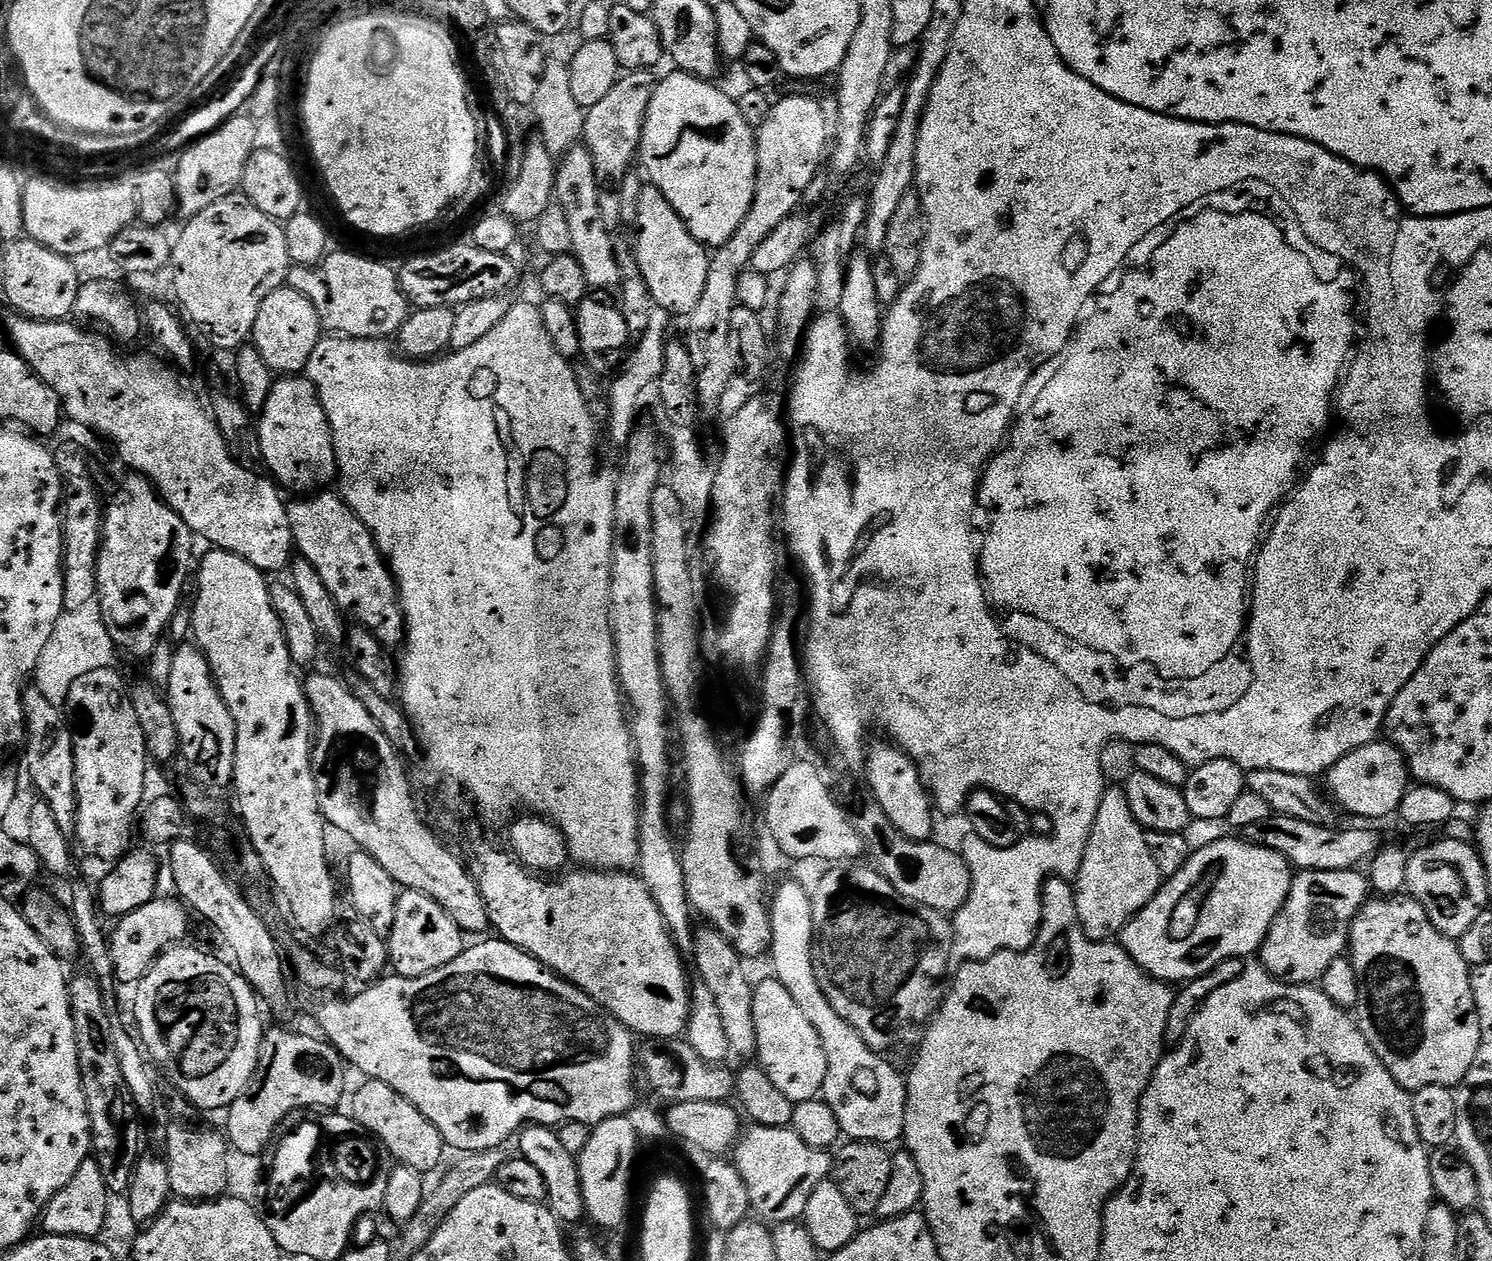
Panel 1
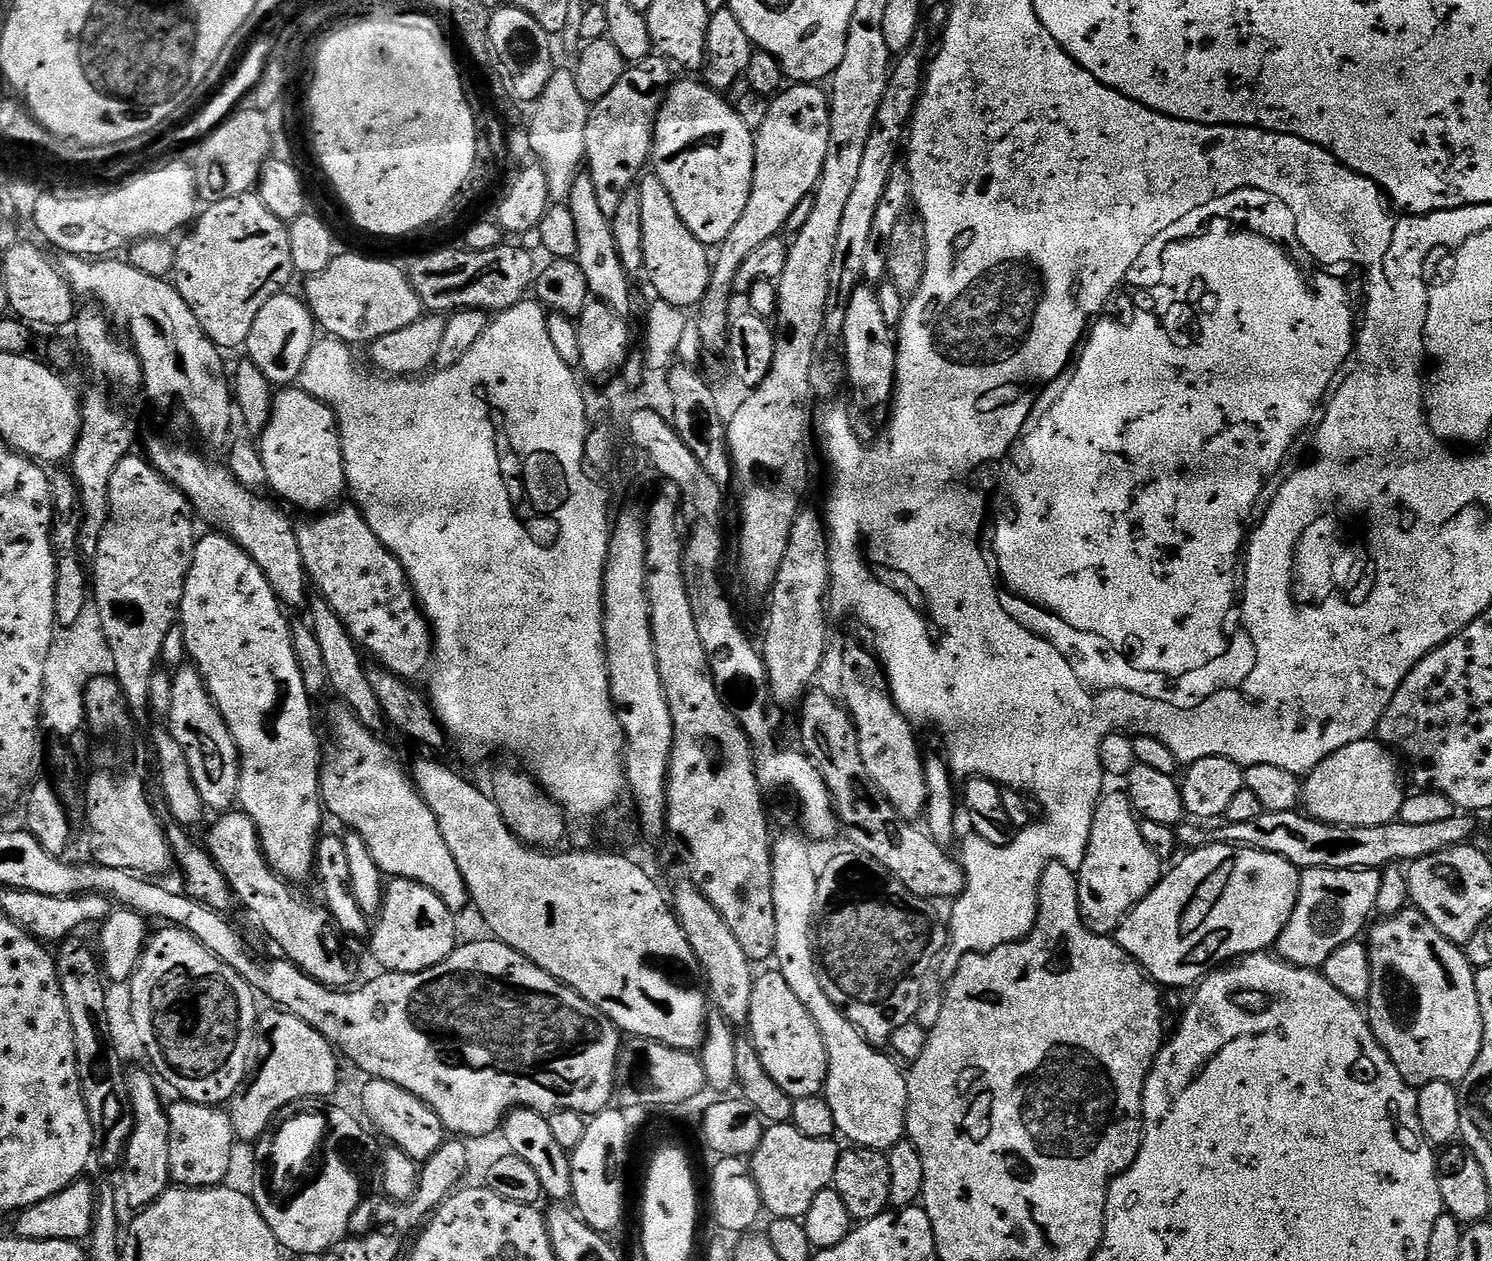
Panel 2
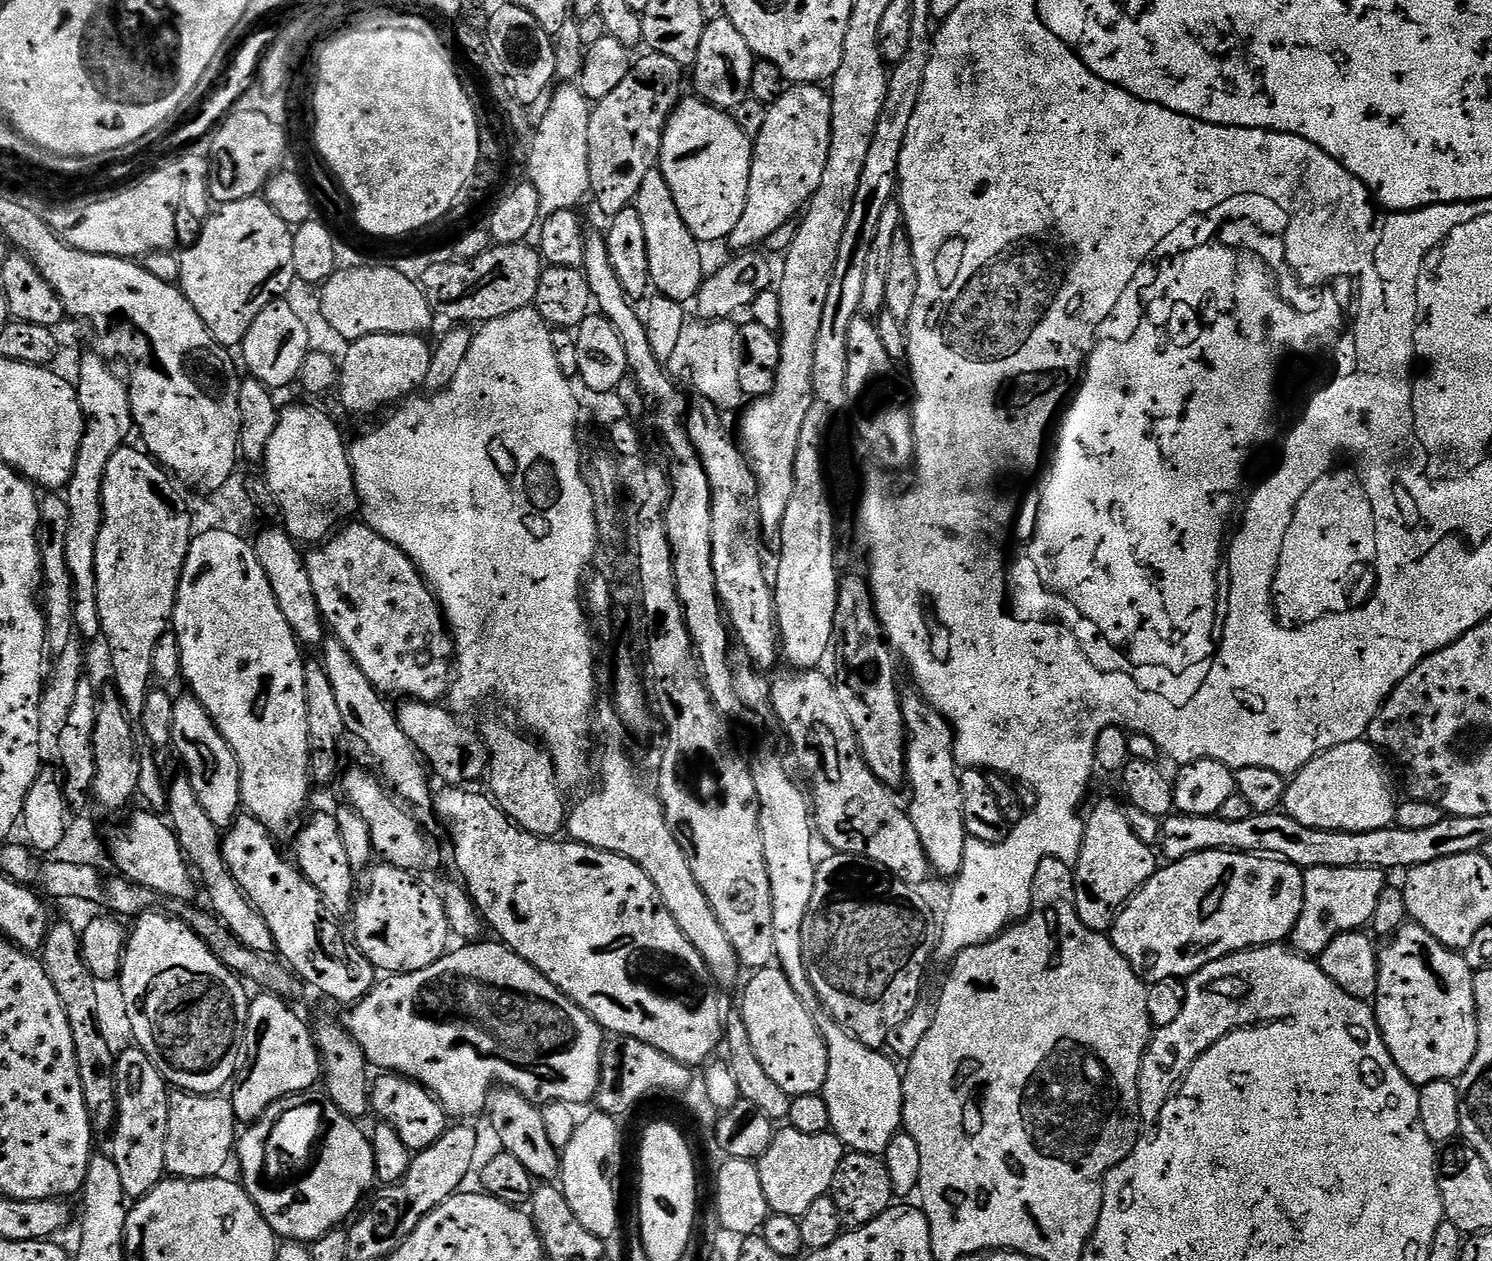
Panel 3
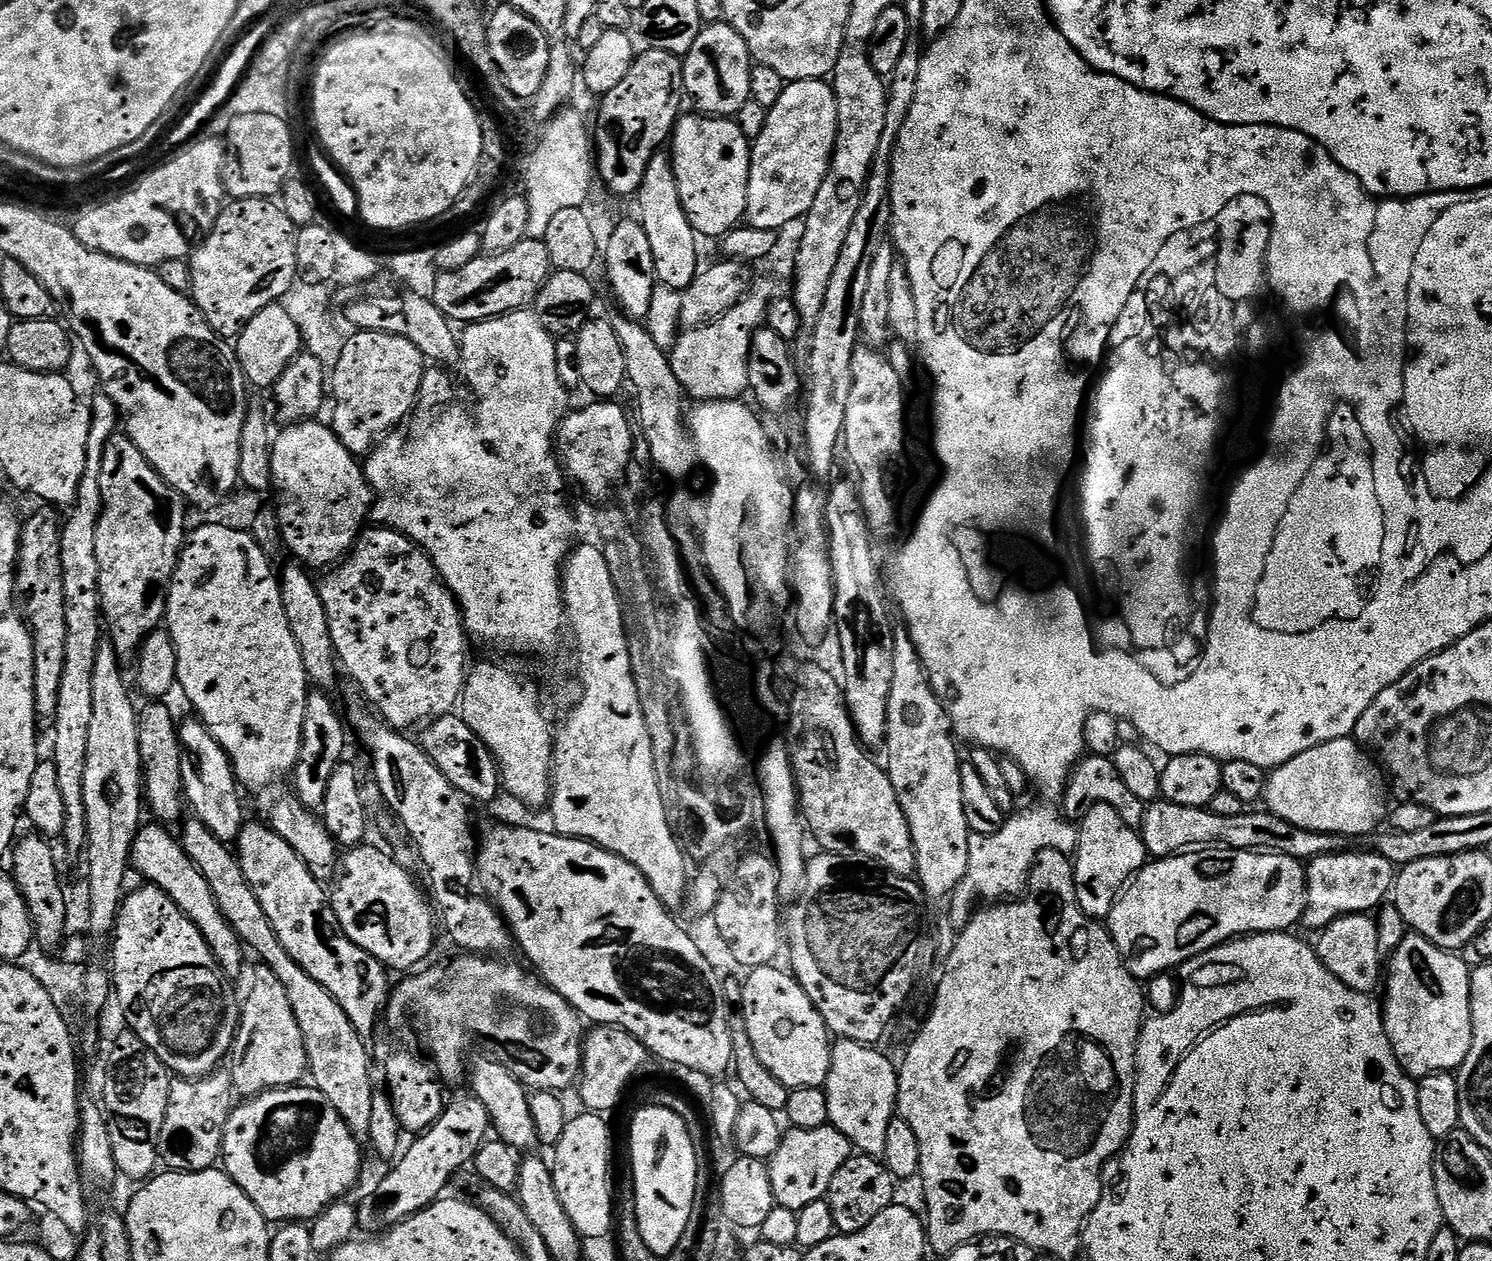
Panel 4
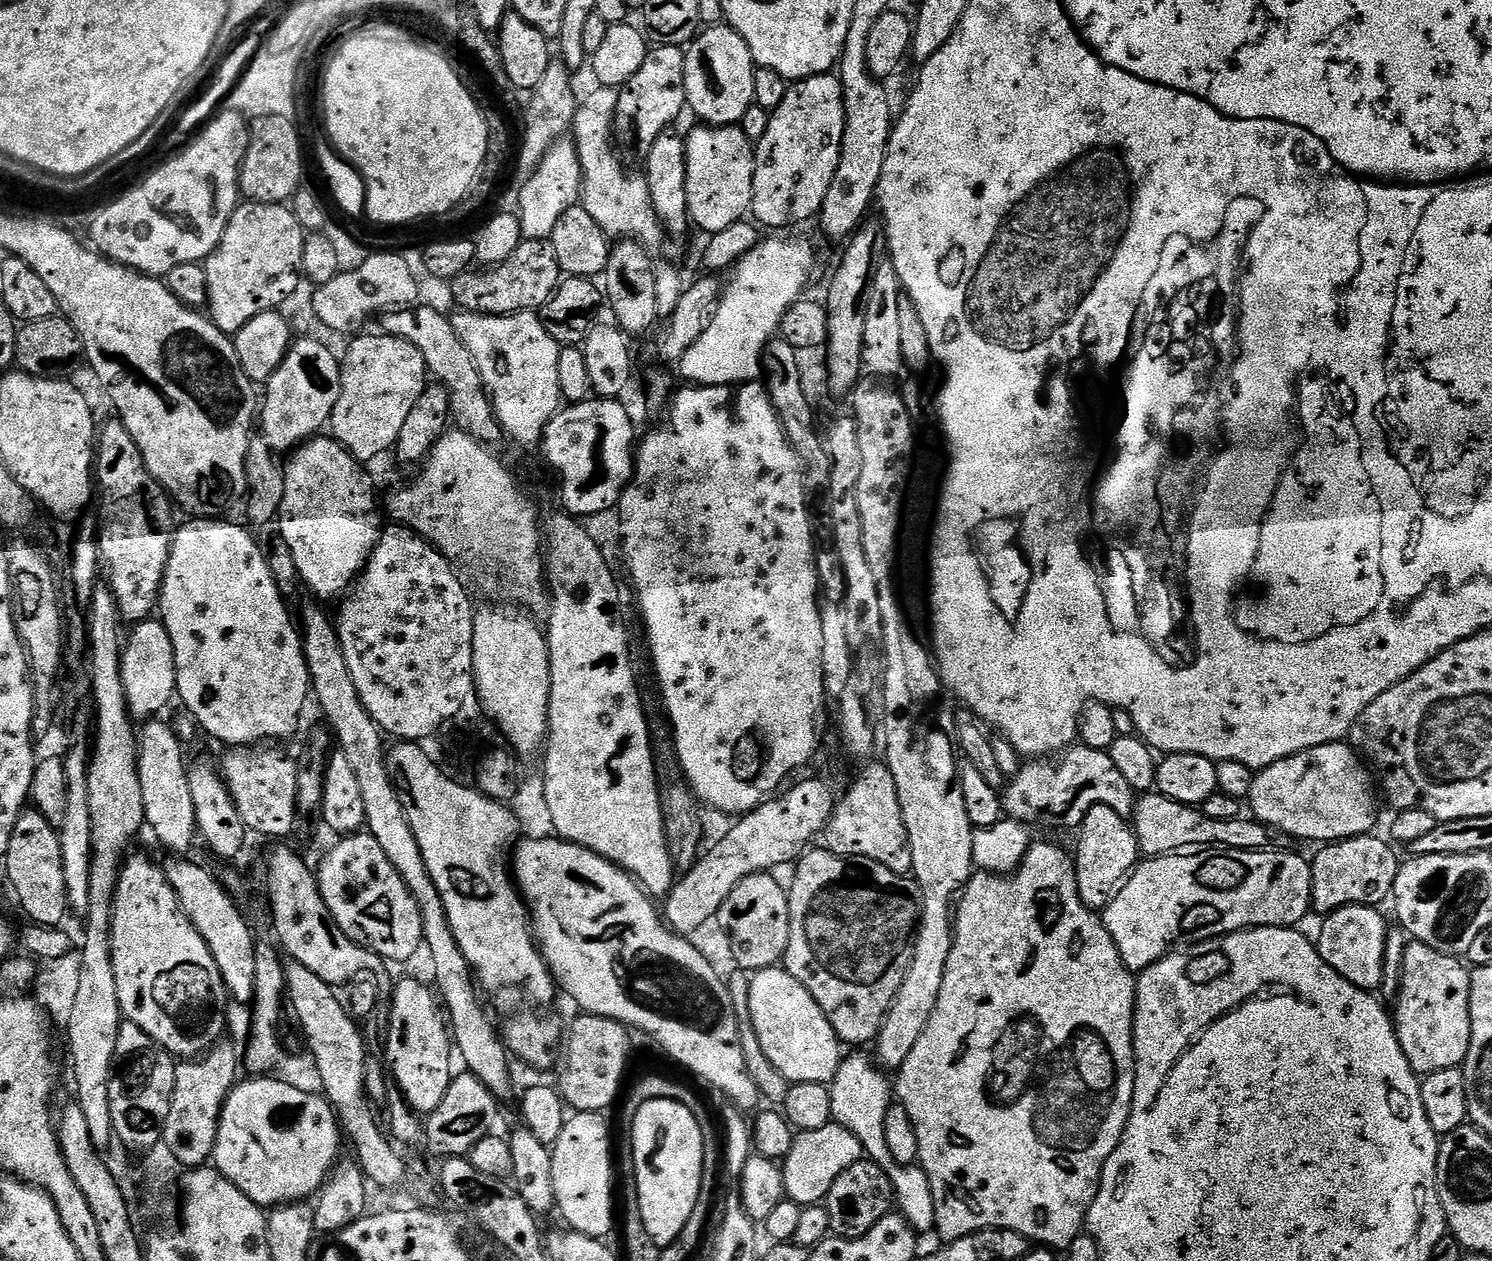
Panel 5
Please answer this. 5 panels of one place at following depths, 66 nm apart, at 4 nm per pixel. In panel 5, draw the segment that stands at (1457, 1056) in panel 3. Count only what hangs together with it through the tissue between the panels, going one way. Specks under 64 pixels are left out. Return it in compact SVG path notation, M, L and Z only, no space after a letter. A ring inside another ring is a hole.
M1409 943L1405 950L1405 961L1402 962L1400 992L1394 1001L1394 1023L1396 1037L1418 1074L1427 1074L1458 1068L1463 1065L1470 1050L1470 982L1469 969L1454 956L1447 956L1425 944Z

